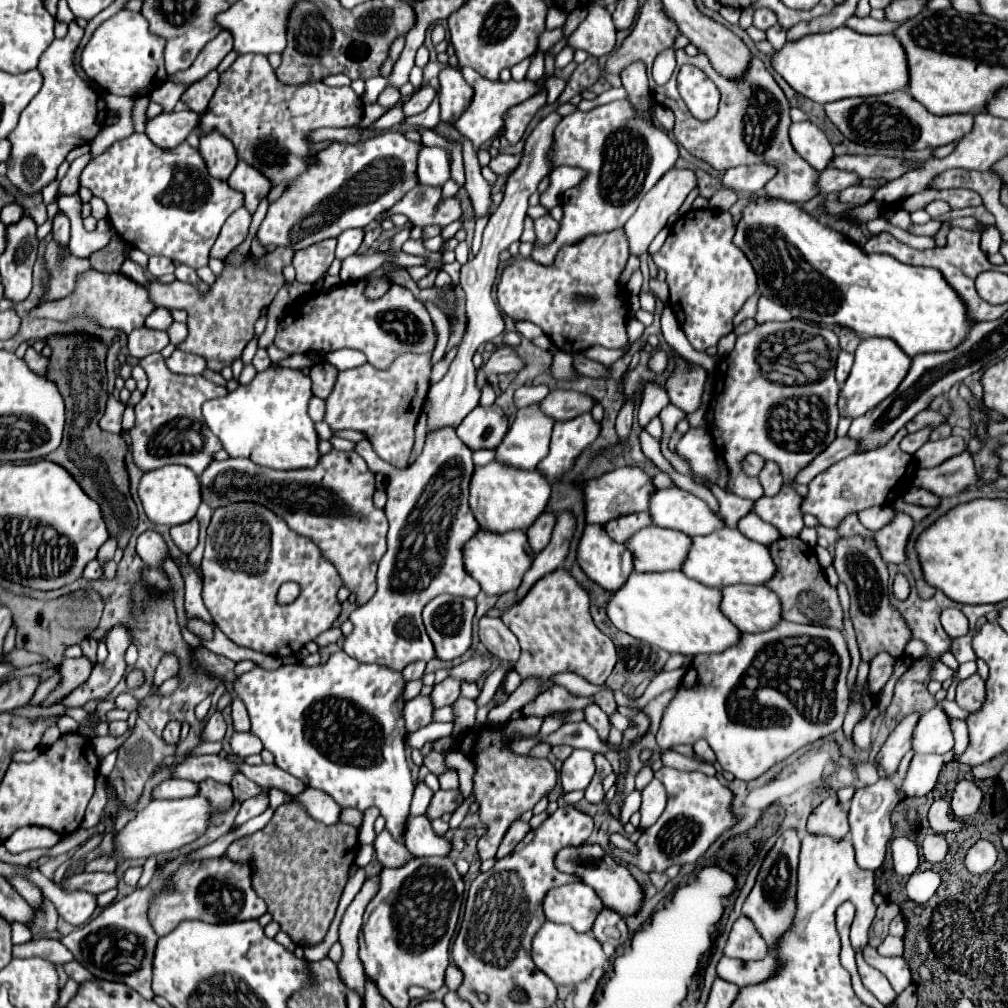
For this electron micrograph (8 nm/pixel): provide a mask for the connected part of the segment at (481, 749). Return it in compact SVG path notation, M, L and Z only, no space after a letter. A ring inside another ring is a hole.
M522 718L516 722L508 722L500 728L482 728L478 730L478 738L472 746L470 758L476 764L476 776L474 776L474 792L476 802L480 804L480 820L486 824L486 834L478 840L478 856L480 860L488 860L496 856L496 850L508 830L508 826L520 818L526 810L532 810L534 804L548 794L556 784L556 770L548 760L534 760L528 756L516 756L508 750L508 742L512 740L514 732L522 734L536 734L542 726L544 718Z

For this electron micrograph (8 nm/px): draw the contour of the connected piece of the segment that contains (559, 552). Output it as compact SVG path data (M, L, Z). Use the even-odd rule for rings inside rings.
M564 512L564 514L560 514L558 520L556 520L556 526L554 526L550 544L548 544L540 554L534 556L534 562L532 562L530 570L524 574L524 580L522 580L520 588L516 590L514 604L520 602L520 600L528 594L528 590L530 590L540 578L544 578L546 574L554 572L556 568L562 566L564 556L568 554L568 546L570 546L572 534L574 534L574 518L572 518L572 514Z

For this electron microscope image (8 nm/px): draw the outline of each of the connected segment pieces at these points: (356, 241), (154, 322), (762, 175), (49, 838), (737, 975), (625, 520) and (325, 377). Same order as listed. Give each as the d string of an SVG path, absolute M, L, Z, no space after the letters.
M348 230L348 232L342 232L342 234L338 236L336 258L344 260L344 258L356 254L356 250L358 250L360 244L362 244L362 238L364 238L364 230Z
M156 308L148 318L146 318L146 326L154 328L154 330L166 330L172 324L172 316L168 308Z
M752 164L752 166L736 166L726 170L722 176L722 184L740 192L760 194L768 180L776 176L776 166L770 164Z
M20 828L20 832L14 832L4 846L8 848L8 852L18 854L24 850L32 850L32 848L52 848L60 842L60 834L52 832L50 828Z
M772 954L758 962L744 962L744 960L734 960L724 956L718 962L718 976L726 982L744 988L770 980L778 972L778 968L780 968L780 960Z
M636 512L636 514L628 514L628 516L620 516L608 522L608 528L604 528L608 532L608 536L616 542L624 542L628 540L628 536L632 536L632 532L644 528L652 524L652 520L646 516L646 512Z
M326 360L318 362L312 370L310 370L310 378L312 378L312 394L318 398L326 398L332 392L332 384L336 382L338 370L328 364Z

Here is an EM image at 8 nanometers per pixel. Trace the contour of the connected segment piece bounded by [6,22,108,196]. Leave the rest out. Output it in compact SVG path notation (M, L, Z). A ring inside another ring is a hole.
M70 22L68 34L62 40L54 40L38 62L38 70L44 76L42 90L32 98L32 102L20 114L18 126L10 132L8 140L12 144L8 164L8 180L26 196L42 192L58 172L58 166L64 162L70 150L80 144L88 144L104 128L106 122L106 102L100 92L90 88L84 78L78 76L72 56L84 36L84 30Z

